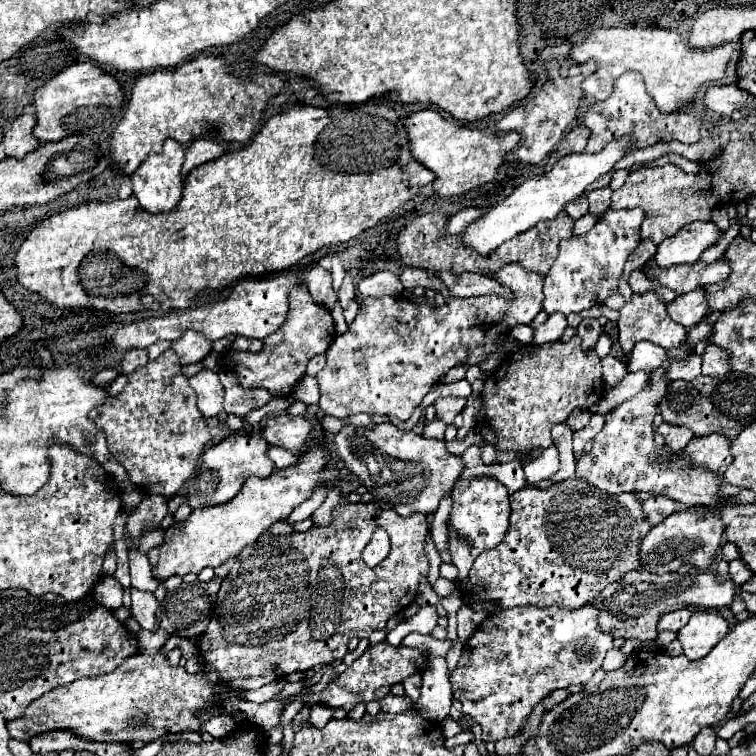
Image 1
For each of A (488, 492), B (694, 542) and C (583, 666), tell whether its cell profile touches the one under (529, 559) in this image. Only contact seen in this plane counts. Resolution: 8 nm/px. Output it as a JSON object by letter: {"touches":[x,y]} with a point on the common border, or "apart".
{"A":{"touches":[492,547]},"B":{"touches":[638,554]},"C":{"touches":[547,606]}}

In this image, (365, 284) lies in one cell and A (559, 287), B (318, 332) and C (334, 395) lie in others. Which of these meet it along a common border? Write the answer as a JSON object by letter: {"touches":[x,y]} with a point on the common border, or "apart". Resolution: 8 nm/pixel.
{"A":"apart","B":"apart","C":{"touches":[380,296]}}

